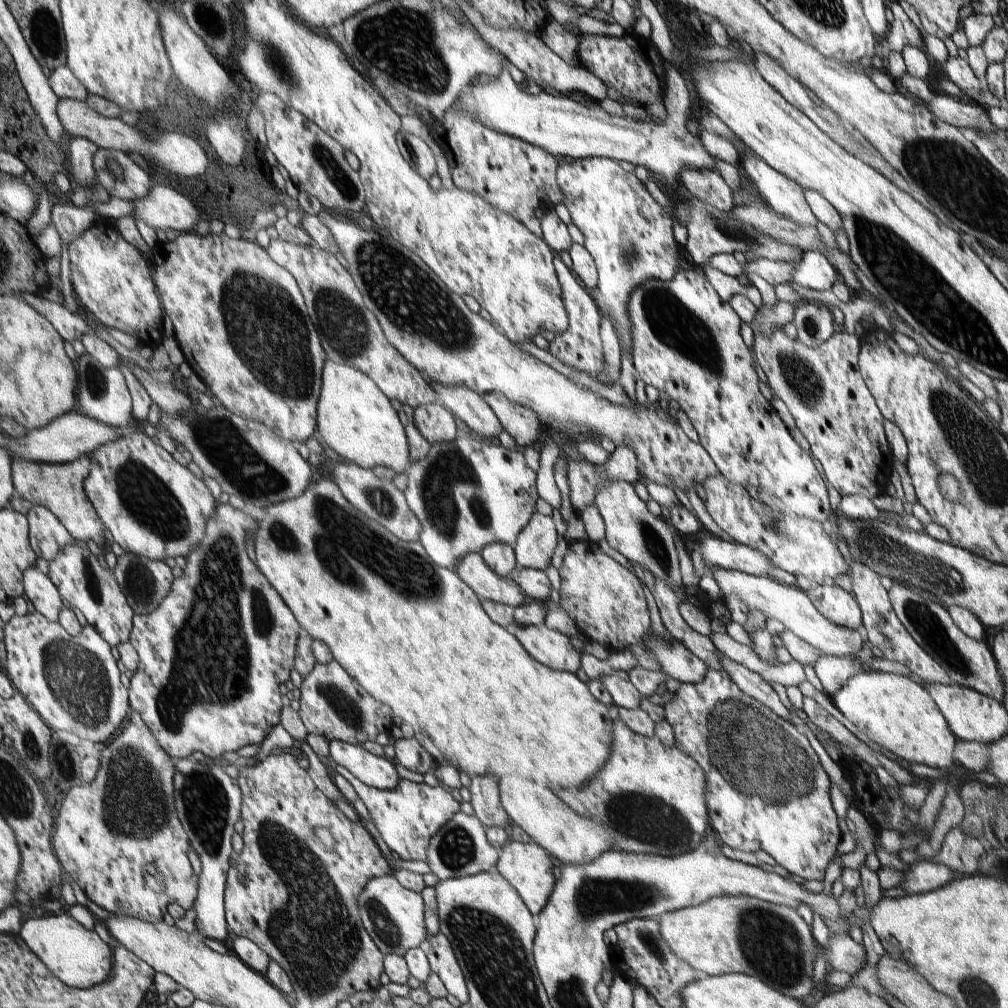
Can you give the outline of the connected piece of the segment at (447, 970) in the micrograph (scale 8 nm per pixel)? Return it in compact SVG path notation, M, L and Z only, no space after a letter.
M437 932L435 936L425 940L423 948L425 948L425 956L427 956L431 972L435 972L439 976L445 990L453 998L457 998L461 1004L467 1004L469 1002L467 984L463 978L463 970L459 968L459 962L455 958L455 952L451 950L449 940Z

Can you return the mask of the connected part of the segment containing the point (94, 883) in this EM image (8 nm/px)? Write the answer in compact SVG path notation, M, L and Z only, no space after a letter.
M127 724L109 744L105 744L105 748L101 750L101 758L99 758L99 770L97 770L97 776L91 784L79 784L79 786L73 786L71 790L67 790L63 802L59 804L59 812L57 812L57 818L55 818L55 834L53 834L53 848L55 848L55 854L59 858L59 862L63 864L63 870L73 878L73 882L83 890L83 894L93 900L97 906L101 906L103 910L107 910L109 914L119 914L119 916L137 916L145 922L159 922L163 920L165 912L167 912L167 906L169 904L179 904L183 910L187 908L193 908L193 902L195 902L195 882L199 882L195 876L195 872L191 870L189 862L187 862L187 848L191 846L189 844L189 836L185 832L185 828L181 828L181 820L177 820L177 812L175 812L175 788L173 788L173 774L175 774L175 766L173 766L173 760L171 756L167 756L167 752L161 748L161 744L157 742L157 738L153 736L153 732L147 728L147 726L133 726L133 724Z

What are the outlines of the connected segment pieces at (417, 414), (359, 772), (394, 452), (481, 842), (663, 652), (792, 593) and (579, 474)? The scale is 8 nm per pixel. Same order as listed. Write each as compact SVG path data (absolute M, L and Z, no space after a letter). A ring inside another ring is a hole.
M437 402L427 404L427 406L417 406L413 410L413 424L419 428L421 436L429 444L453 442L459 436L453 414Z
M331 740L329 744L329 760L331 764L341 764L363 784L377 790L395 790L401 780L401 770L393 764L393 760L375 756L361 746L347 744L341 740Z
M329 358L323 362L323 394L319 398L319 434L321 440L329 446L333 458L345 460L349 464L357 464L365 470L371 470L373 466L385 466L395 474L405 474L405 468L409 464L405 432L385 392L375 384L373 378L369 378L361 370L351 368L349 364L337 364Z
M463 812L453 814L453 818L429 838L427 856L425 856L425 864L429 866L431 874L435 874L439 880L475 876L479 872L493 870L497 860L499 860L499 850L495 850L487 842L483 824L477 820L477 816L467 816Z
M647 628L641 644L647 652L651 652L657 660L659 672L665 674L671 680L683 682L683 684L695 684L701 680L705 672L705 662L701 662L693 652L689 652L683 642L673 638L667 628L663 628L663 634L659 636L657 630Z
M711 570L711 572L713 572L713 578L725 596L737 596L739 600L743 600L749 606L749 610L757 608L767 618L777 618L797 638L801 638L803 642L807 642L815 650L823 652L823 656L837 656L837 658L857 656L857 652L867 644L867 638L861 630L837 626L831 620L827 620L825 616L821 616L817 612L817 608L811 604L811 600L807 598L807 594L797 586L787 586L787 584L777 582L769 576L761 578L761 576L735 572L735 570Z
M621 444L617 446L609 460L599 466L599 470L589 470L581 462L569 462L567 460L567 482L569 482L569 500L573 510L579 514L579 510L585 508L585 504L593 504L597 486L607 480L625 480L629 484L641 480L639 470L637 470L637 456L631 446ZM603 468L603 472L599 472Z

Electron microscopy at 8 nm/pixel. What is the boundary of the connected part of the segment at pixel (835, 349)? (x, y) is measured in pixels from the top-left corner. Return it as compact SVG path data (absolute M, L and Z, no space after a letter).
M775 328L769 338L767 338L767 336L755 336L755 340L753 340L753 356L755 356L757 364L761 366L765 378L767 378L767 384L771 386L773 394L787 406L787 410L789 410L789 414L793 416L799 432L801 432L801 434L805 436L805 440L809 442L809 454L813 456L813 460L815 460L817 464L821 464L823 476L825 476L827 484L829 484L837 494L841 494L841 498L843 498L843 496L865 496L865 498L871 500L871 498L875 498L875 496L881 496L881 494L885 492L885 486L889 484L889 476L893 474L893 460L895 460L895 458L893 458L893 452L891 452L891 448L889 448L889 442L887 442L887 438L885 438L885 430L883 430L883 420L885 420L885 418L883 418L883 414L879 412L873 396L869 394L869 390L867 390L867 386L865 386L865 382L863 382L863 378L861 378L861 374L859 374L859 364L857 364L859 338L853 336L853 334L845 334L845 332L833 332L831 338L827 338L821 346L809 350L809 348L805 348L799 340L789 340L789 338L785 338L785 336L781 334L781 328Z

